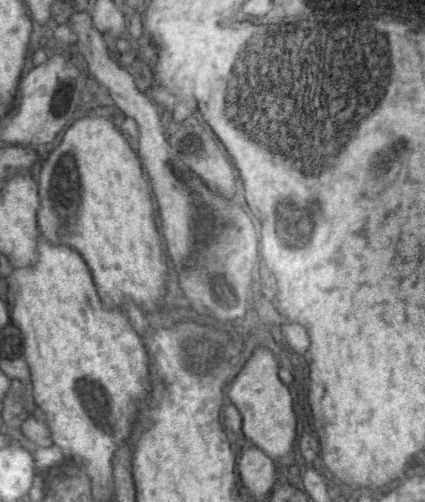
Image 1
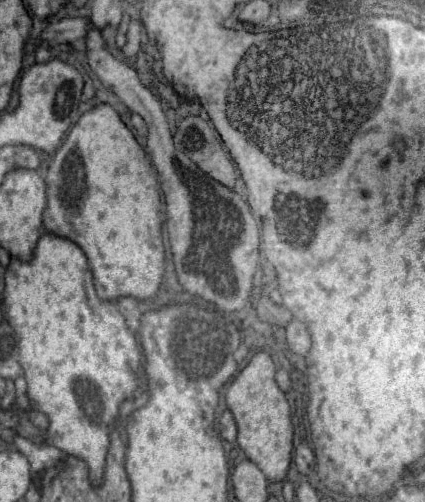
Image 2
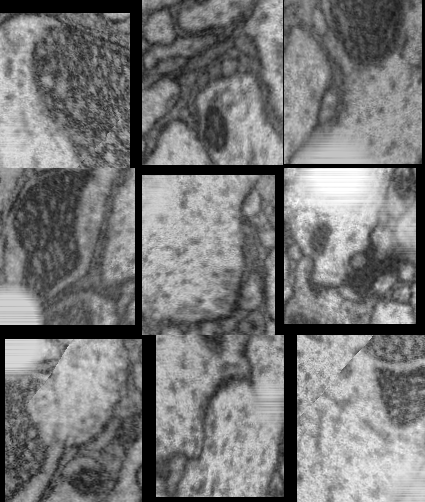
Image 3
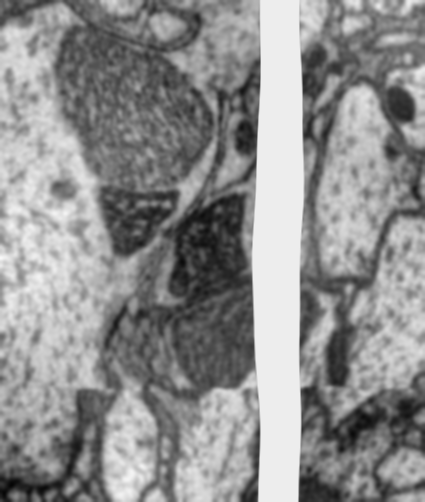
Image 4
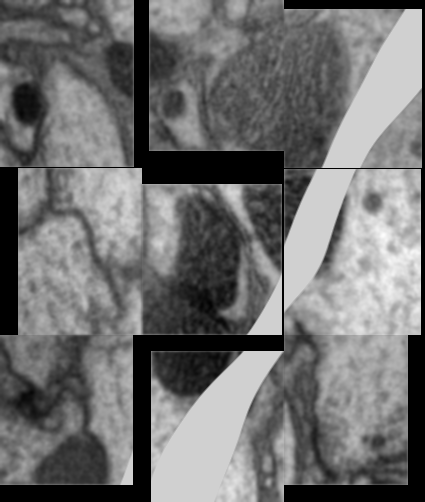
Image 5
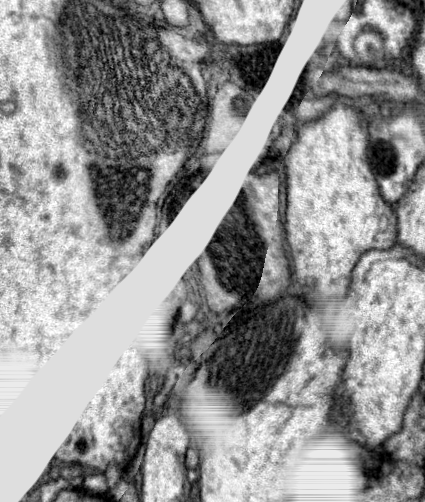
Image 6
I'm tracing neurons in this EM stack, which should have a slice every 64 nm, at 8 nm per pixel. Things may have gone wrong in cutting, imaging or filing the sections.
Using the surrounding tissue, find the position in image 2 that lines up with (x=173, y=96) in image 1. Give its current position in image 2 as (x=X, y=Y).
(x=176, y=93)

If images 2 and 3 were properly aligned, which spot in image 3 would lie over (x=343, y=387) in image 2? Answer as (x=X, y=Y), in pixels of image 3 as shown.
(x=207, y=241)

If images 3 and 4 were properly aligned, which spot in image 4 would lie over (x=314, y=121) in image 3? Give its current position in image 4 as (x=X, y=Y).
(x=158, y=460)

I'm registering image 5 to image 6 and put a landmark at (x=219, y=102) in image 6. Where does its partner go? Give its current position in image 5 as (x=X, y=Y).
(x=192, y=98)

